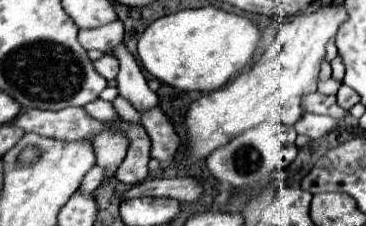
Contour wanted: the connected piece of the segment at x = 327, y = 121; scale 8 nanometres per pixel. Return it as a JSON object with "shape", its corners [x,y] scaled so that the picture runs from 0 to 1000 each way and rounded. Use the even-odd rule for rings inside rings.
{"shape":[[[825,500],[825,518],[809,535],[803,571],[814,597],[842,597],[847,615],[869,615],[869,606],[891,597],[913,553],[918,553],[918,527],[907,527],[907,518]]]}

